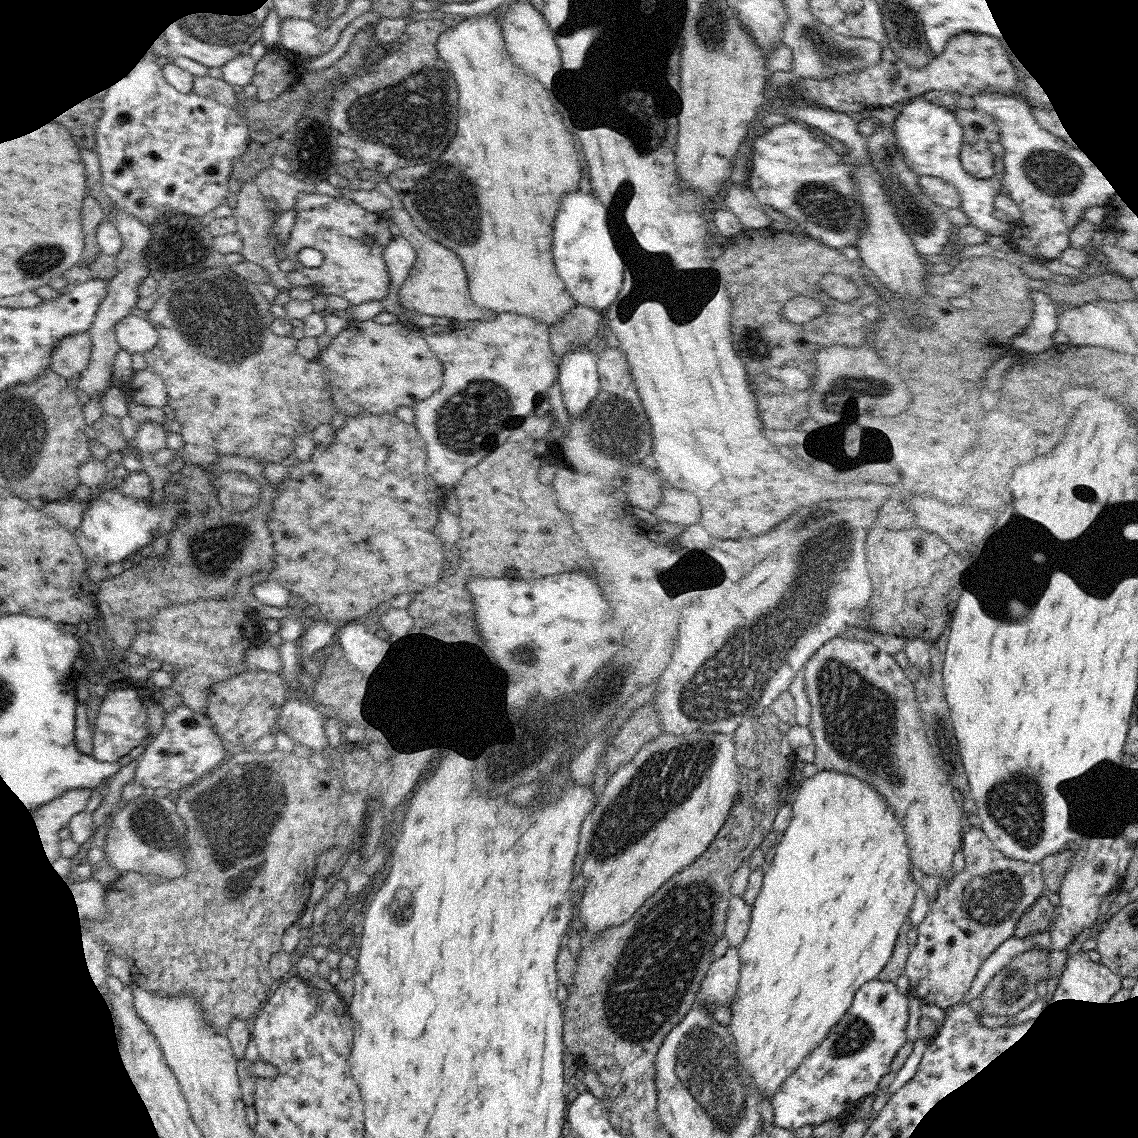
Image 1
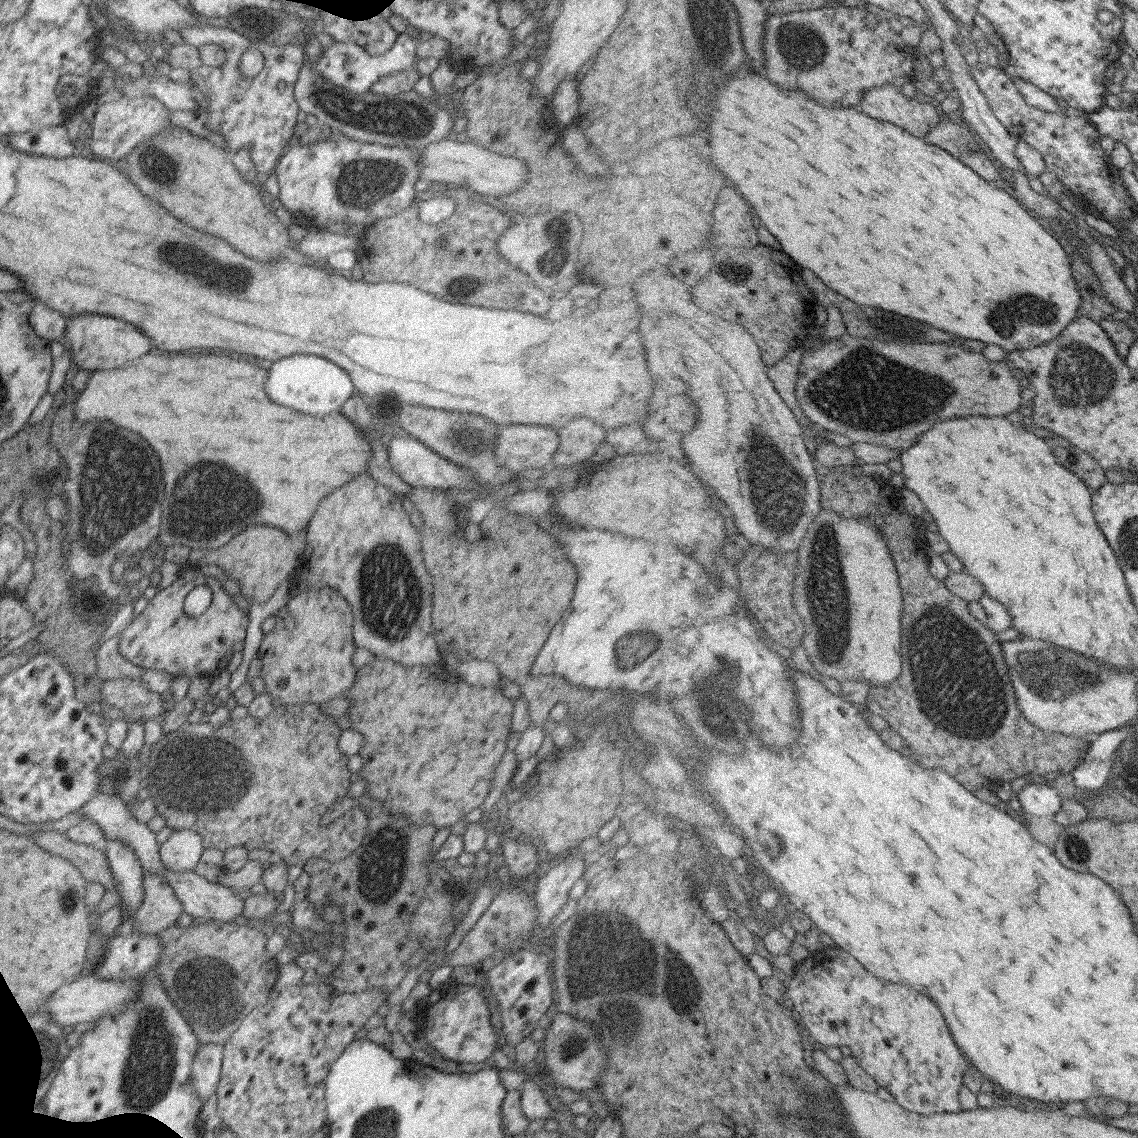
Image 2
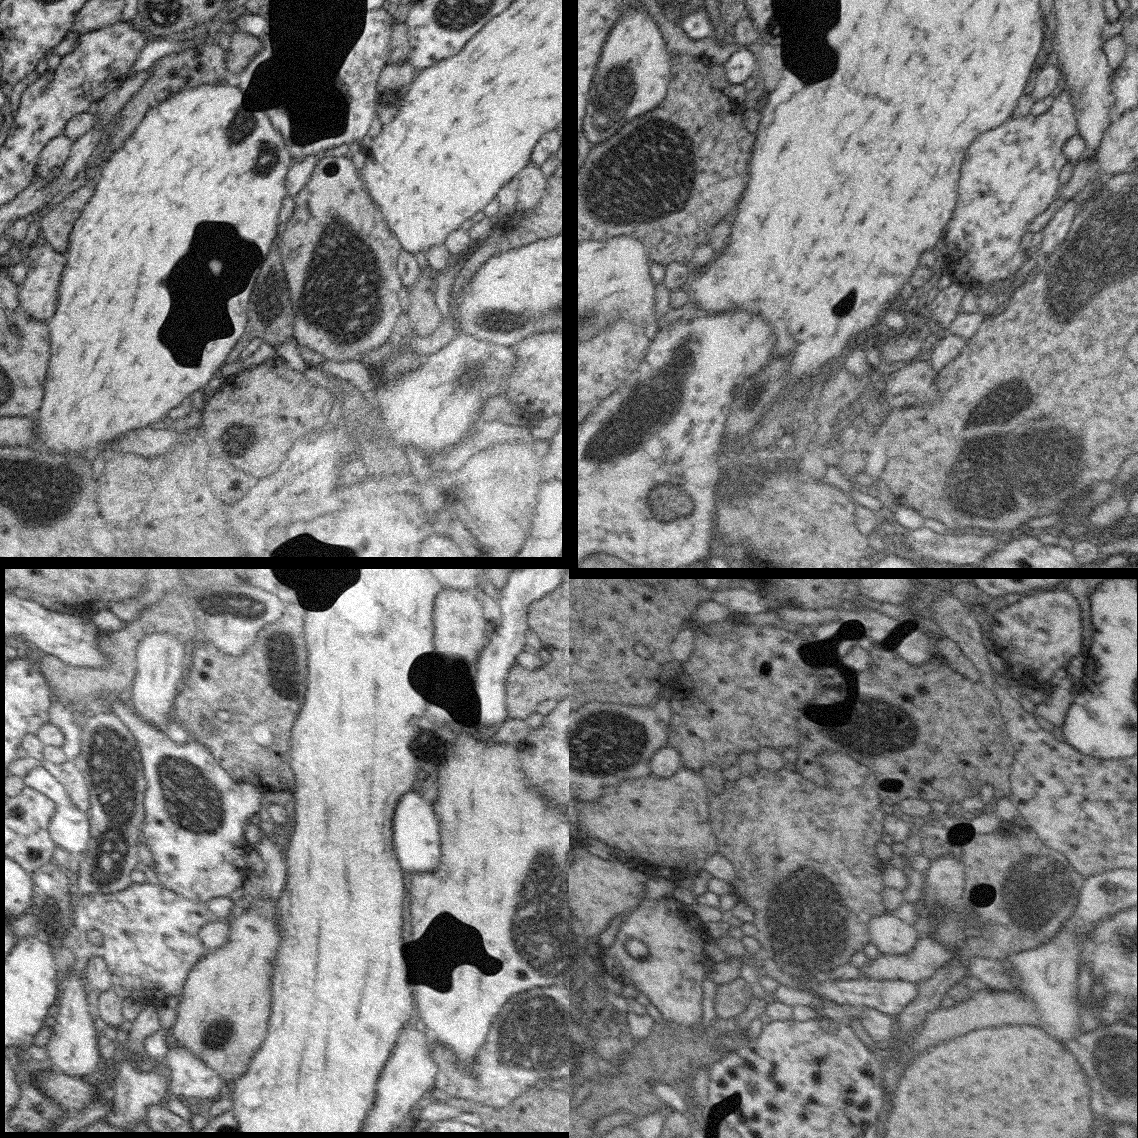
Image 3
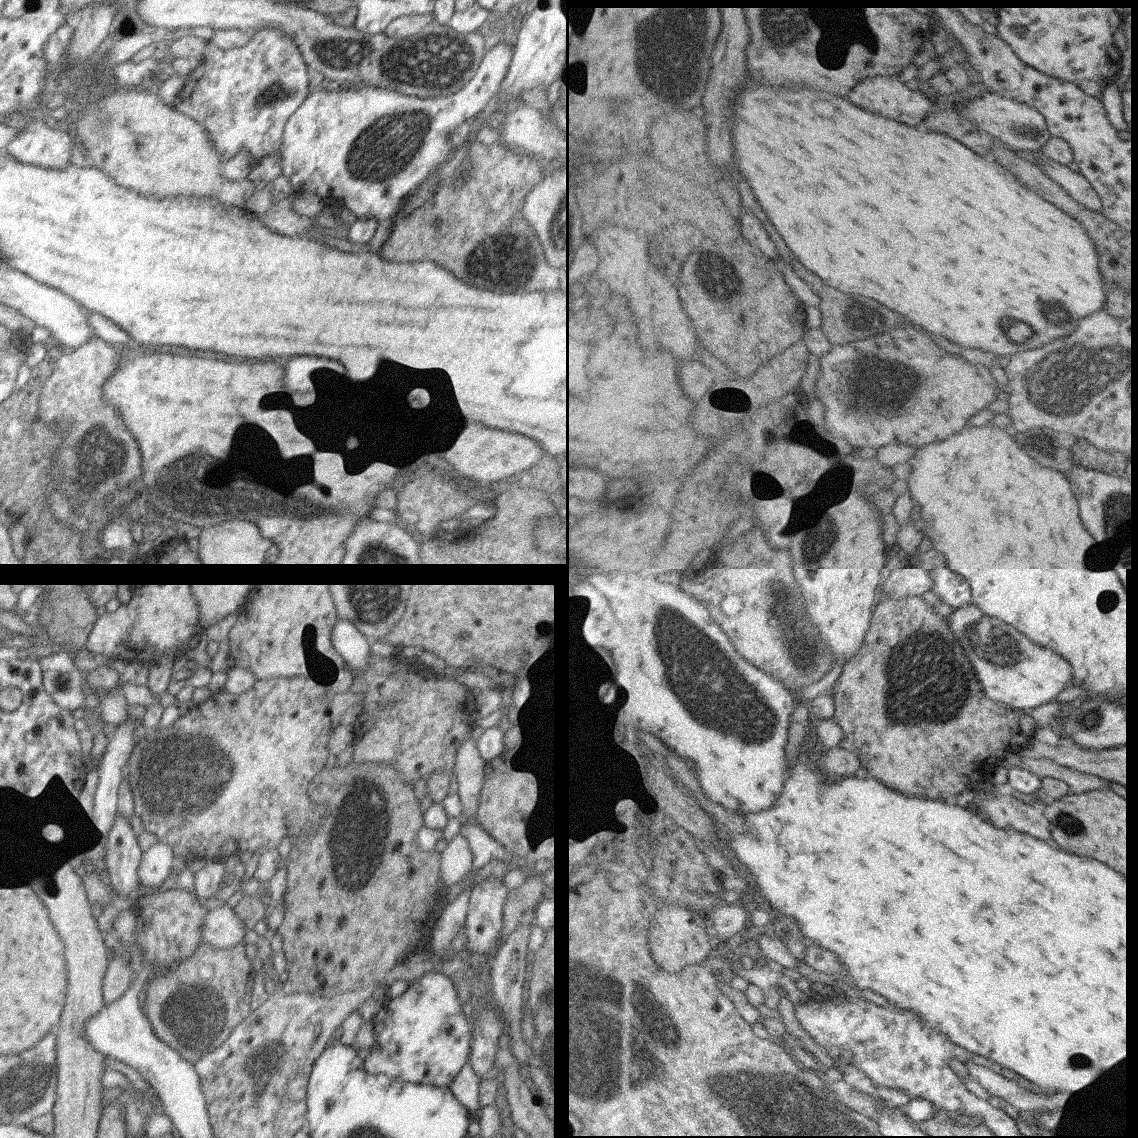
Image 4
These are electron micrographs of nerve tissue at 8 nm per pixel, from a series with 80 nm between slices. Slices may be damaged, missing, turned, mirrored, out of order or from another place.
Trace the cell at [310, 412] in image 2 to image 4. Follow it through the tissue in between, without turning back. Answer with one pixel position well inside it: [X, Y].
[299, 374]

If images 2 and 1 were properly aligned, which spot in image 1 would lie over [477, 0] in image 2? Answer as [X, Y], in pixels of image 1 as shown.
[1072, 224]

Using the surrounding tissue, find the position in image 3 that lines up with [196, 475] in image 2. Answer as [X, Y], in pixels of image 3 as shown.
[525, 953]

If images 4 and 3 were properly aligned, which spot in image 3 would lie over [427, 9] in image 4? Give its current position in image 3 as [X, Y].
[55, 773]

